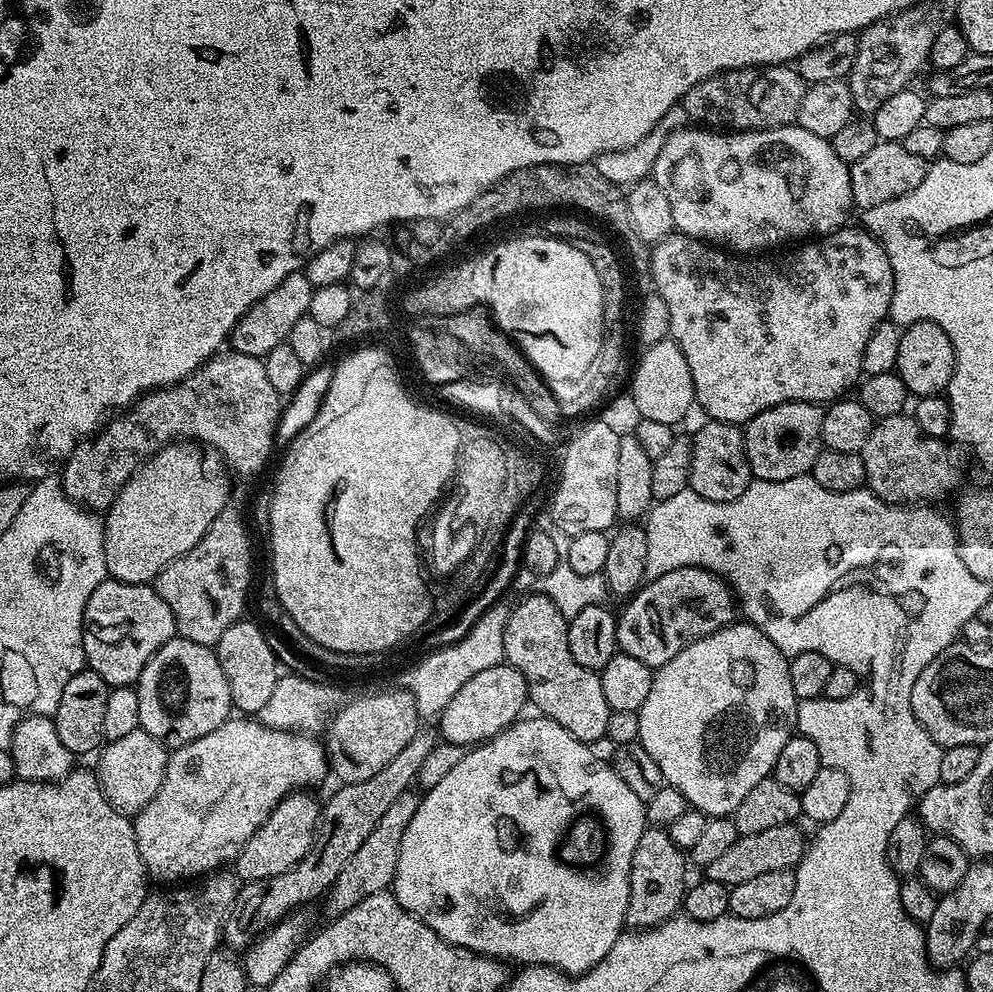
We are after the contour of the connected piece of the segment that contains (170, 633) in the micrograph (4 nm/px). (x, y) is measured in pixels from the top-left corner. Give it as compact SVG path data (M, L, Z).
M111 578L90 594L84 611L84 658L109 686L132 686L139 680L146 662L167 640L176 636L174 614L162 602L155 587L131 584Z

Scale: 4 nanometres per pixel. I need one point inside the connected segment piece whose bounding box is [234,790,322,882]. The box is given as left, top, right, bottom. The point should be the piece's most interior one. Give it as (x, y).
(289, 831)

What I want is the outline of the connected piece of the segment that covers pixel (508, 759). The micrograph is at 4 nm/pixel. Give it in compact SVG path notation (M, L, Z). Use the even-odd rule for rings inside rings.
M533 715L529 720L527 718L521 718L516 721L515 724L509 726L505 732L500 732L493 738L493 740L486 740L483 744L477 744L475 746L469 747L465 756L458 766L454 767L454 770L447 774L446 778L443 778L442 782L434 786L432 789L425 791L423 795L420 796L420 805L418 810L414 814L413 818L410 819L409 826L406 827L406 834L402 834L402 842L400 843L400 849L398 850L398 870L396 871L396 877L392 879L392 887L390 889L393 896L396 897L397 902L405 908L410 914L414 914L422 923L426 926L430 926L430 930L434 930L434 934L438 934L446 942L450 942L454 946L459 948L469 948L471 952L477 952L480 956L491 956L492 959L501 962L509 962L508 960L517 960L517 965L527 966L530 964L545 964L551 968L558 968L562 972L568 973L570 976L579 976L581 972L589 972L598 962L602 962L602 958L606 958L606 954L610 950L610 946L614 946L614 942L617 938L622 935L625 931L626 925L624 923L624 915L626 914L626 906L628 905L628 891L630 890L630 862L634 858L634 846L638 846L638 838L642 838L644 829L646 827L646 821L644 818L644 806L645 801L638 798L638 794L634 794L634 790L630 790L630 786L626 786L626 782L622 782L622 778L618 778L618 774L612 768L611 763L607 759L604 760L599 756L596 750L591 747L587 748L586 754L582 756L582 762L566 776L566 790L524 790L520 784L520 794L522 794L522 810L518 817L518 823L520 823L520 829L516 833L508 832L514 824L513 817L504 814L502 815L500 807L502 806L502 785L508 780L508 768L512 765L512 762L516 760L516 748L536 748L538 746L538 728L540 728L540 715ZM576 808L600 808L600 812L604 812L604 816L608 816L608 828L612 828L612 856L608 856L608 864L604 864L604 872L596 872L596 876L576 876L576 872L569 872L568 868L561 867L560 863L556 864L556 860L552 860L552 840L556 840L556 832L560 832L560 828L564 828L564 820L568 820L568 816L572 816L572 812L576 812ZM501 828L502 831L508 832L505 836L500 836L496 840L496 831ZM504 851L512 852L512 857L507 860L504 857Z

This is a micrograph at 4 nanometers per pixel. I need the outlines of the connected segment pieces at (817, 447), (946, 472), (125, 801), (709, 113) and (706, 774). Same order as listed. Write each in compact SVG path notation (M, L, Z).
M795 400L782 402L770 410L762 410L762 414L743 425L744 449L753 477L758 480L782 482L786 478L809 475L824 448L823 417L824 408L821 405Z
M911 415L876 420L862 453L867 487L887 504L940 502L936 500L950 495L960 484L960 456L955 450L947 439L924 433Z
M141 727L136 728L134 734L107 741L99 749L100 765L95 765L94 771L110 806L129 818L141 812L162 786L169 755L169 749Z
M777 64L767 68L735 68L729 72L719 72L716 76L698 82L684 95L682 109L689 116L691 123L713 130L726 132L753 132L777 128L787 124L795 124L798 118L798 106L802 106L802 98L806 98L808 81L802 78L795 67L788 64Z
M733 622L726 628L719 628L714 634L698 638L692 644L687 644L670 662L655 669L650 682L650 694L646 698L646 702L642 702L639 710L638 734L640 739L638 743L646 750L646 754L650 754L650 758L654 758L654 762L658 762L658 770L662 770L665 785L677 788L695 811L703 812L709 818L714 816L731 817L742 802L742 798L746 798L746 794L750 794L750 790L754 790L754 786L758 786L758 782L772 776L774 766L778 762L778 754L782 754L782 746L786 746L788 739L796 732L798 701L794 694L794 686L790 683L789 657L780 653L778 646L774 646L774 642L770 642L770 638L766 638L766 634L761 628L757 628L751 622L740 623Z

